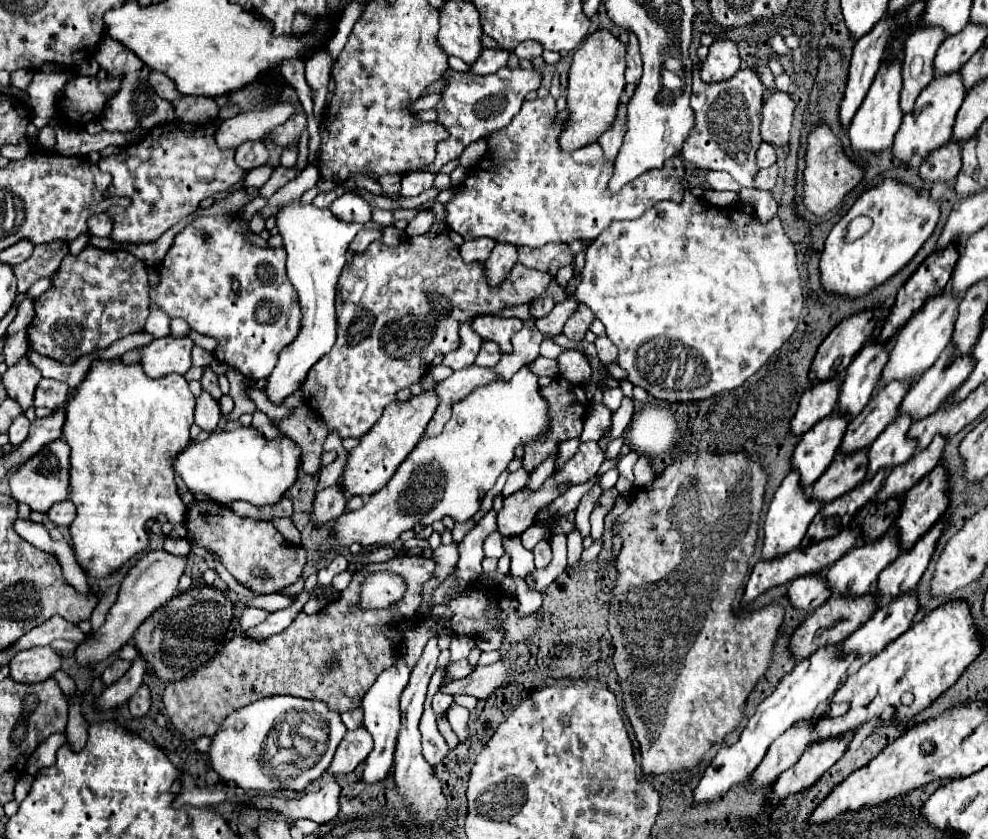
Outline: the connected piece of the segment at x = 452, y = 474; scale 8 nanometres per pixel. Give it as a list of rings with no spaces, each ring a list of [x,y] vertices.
[[[522,367],[510,381],[494,381],[490,385],[476,387],[466,399],[452,405],[452,417],[438,437],[422,437],[422,441],[418,441],[410,457],[402,461],[402,465],[398,467],[398,471],[384,489],[370,495],[362,509],[342,513],[336,519],[330,537],[322,541],[318,551],[320,553],[344,551],[352,543],[358,543],[362,549],[392,545],[400,537],[400,533],[414,529],[416,523],[428,527],[434,521],[442,521],[446,515],[458,523],[468,521],[480,509],[484,495],[494,487],[500,473],[514,459],[514,449],[518,445],[526,445],[538,439],[548,429],[550,429],[548,405],[538,393],[538,377],[528,367]]]

